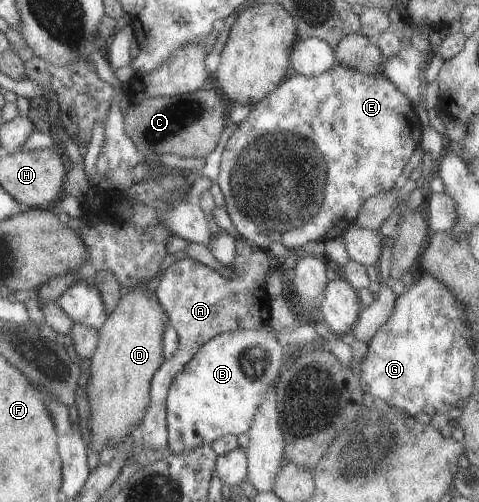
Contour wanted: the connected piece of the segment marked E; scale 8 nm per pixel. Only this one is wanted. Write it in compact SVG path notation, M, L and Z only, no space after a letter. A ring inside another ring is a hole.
M336 61L324 74L307 77L294 72L277 86L262 102L254 107L254 110L243 120L235 125L233 136L227 140L227 146L223 150L218 184L225 197L225 209L233 222L233 226L240 235L253 247L270 252L269 243L279 243L290 250L301 247L310 241L330 240L342 237L347 227L353 224L363 202L374 195L385 193L395 186L403 169L410 161L417 148L421 148L423 126L420 124L417 112L413 104L395 89L395 86L382 74L364 74L362 71L353 70L350 67L338 64Z

